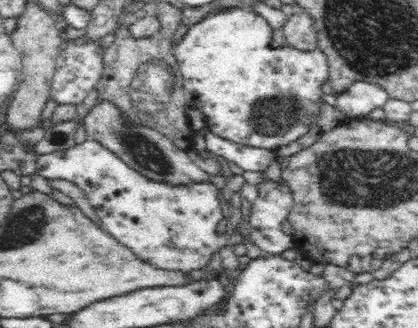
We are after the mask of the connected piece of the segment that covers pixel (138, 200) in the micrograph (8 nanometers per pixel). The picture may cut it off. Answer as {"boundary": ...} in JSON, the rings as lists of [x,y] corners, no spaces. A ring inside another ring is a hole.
{"boundary":[[[87,139],[64,151],[40,154],[36,153],[36,173],[49,179],[66,179],[78,185],[86,194],[90,205],[94,208],[100,227],[110,233],[116,241],[126,245],[132,253],[136,253],[142,261],[150,263],[159,270],[191,273],[194,269],[206,267],[212,255],[222,251],[224,247],[234,247],[243,243],[242,235],[236,233],[218,233],[218,223],[222,221],[222,205],[220,205],[220,189],[216,182],[201,180],[198,183],[168,183],[167,180],[148,179],[124,163],[113,151],[100,142]]]}

